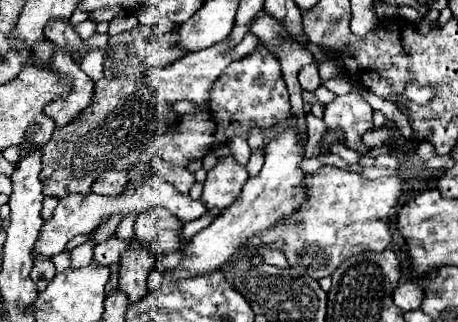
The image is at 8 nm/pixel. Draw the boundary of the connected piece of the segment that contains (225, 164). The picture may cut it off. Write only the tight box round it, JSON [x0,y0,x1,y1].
[201,157,249,210]

